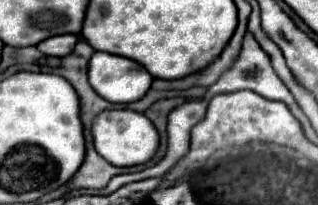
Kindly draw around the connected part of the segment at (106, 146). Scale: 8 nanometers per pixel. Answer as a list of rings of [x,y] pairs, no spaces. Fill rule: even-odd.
[[[110,109],[98,113],[92,123],[92,137],[96,151],[116,167],[132,167],[150,161],[160,143],[158,131],[152,125],[152,121],[144,113],[132,109]]]

